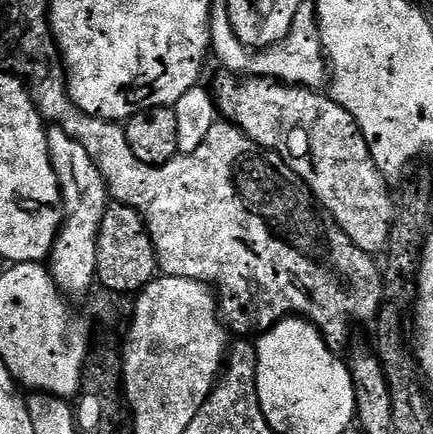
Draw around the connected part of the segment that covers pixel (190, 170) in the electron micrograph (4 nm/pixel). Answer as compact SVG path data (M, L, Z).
M51 36L50 48L44 52L44 56L46 58L42 60L40 66L46 68L46 70L36 78L36 82L26 82L28 94L31 96L41 120L49 125L66 130L66 134L70 134L70 138L74 138L74 142L78 142L86 150L86 154L90 154L94 166L98 166L98 170L106 182L109 197L115 203L125 204L134 210L138 210L138 214L146 222L148 233L154 242L156 263L163 275L200 280L203 284L207 284L214 289L218 297L220 318L224 321L224 327L228 329L229 333L235 334L240 338L252 338L252 335L255 337L257 334L268 332L274 325L280 323L285 318L303 318L320 331L320 336L328 343L329 348L340 350L340 347L351 338L352 327L355 324L371 325L375 321L376 316L380 313L380 304L384 301L384 277L381 265L379 263L376 265L372 261L375 259L369 253L363 252L361 248L354 246L354 242L350 242L350 238L342 230L342 226L338 226L338 222L334 222L334 218L325 208L318 207L316 201L312 199L312 193L308 191L306 185L298 178L298 174L294 174L294 170L290 170L290 166L286 166L286 162L278 153L268 152L262 146L258 146L235 124L218 122L212 127L210 134L206 134L206 142L202 142L202 146L198 146L198 150L194 150L194 154L189 156L177 154L170 162L159 164L156 168L149 164L138 162L138 158L134 158L134 154L126 142L126 134L119 123L110 120L99 120L96 116L86 114L86 110L82 110L70 98L68 77L64 70L64 62L60 55L60 50L56 46L55 36Z

